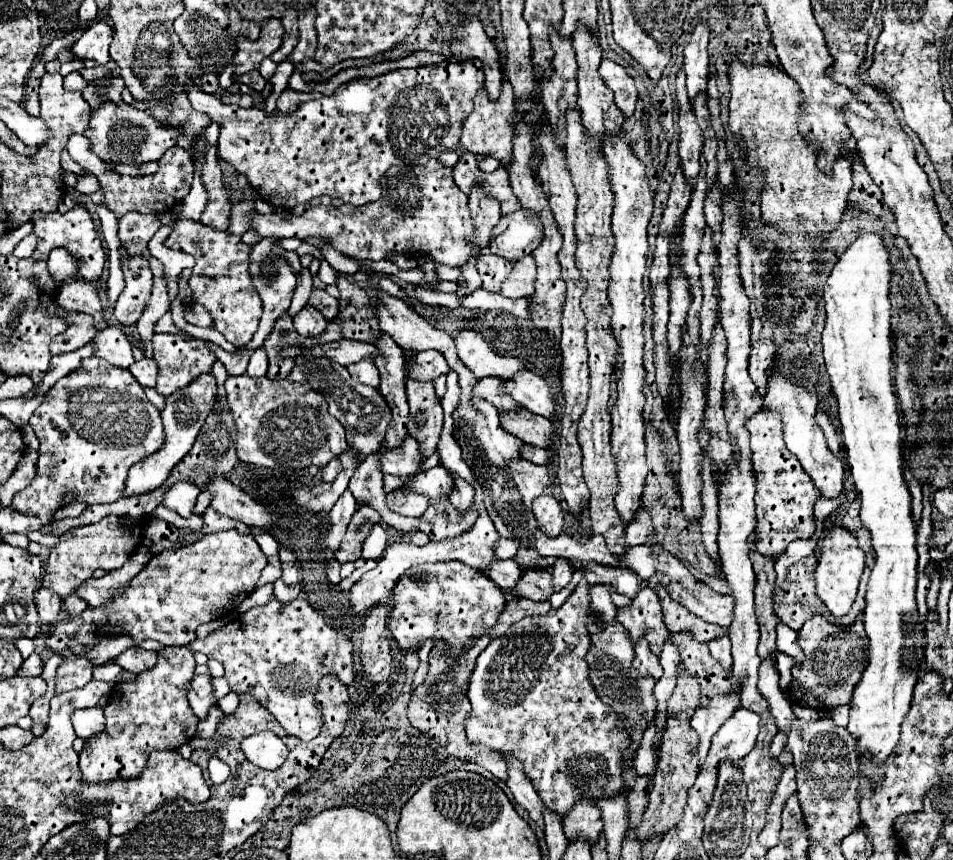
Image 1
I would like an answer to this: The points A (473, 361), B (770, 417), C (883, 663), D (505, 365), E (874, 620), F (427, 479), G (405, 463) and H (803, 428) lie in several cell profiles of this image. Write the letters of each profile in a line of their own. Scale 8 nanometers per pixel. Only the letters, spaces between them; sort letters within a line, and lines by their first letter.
A D
B
C E
F
G
H

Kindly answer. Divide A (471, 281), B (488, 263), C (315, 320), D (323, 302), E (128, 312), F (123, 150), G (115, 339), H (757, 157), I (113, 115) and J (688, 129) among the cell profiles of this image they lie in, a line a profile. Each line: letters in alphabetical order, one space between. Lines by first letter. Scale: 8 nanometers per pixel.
A
B
C
D
E
F I
G
H
J

